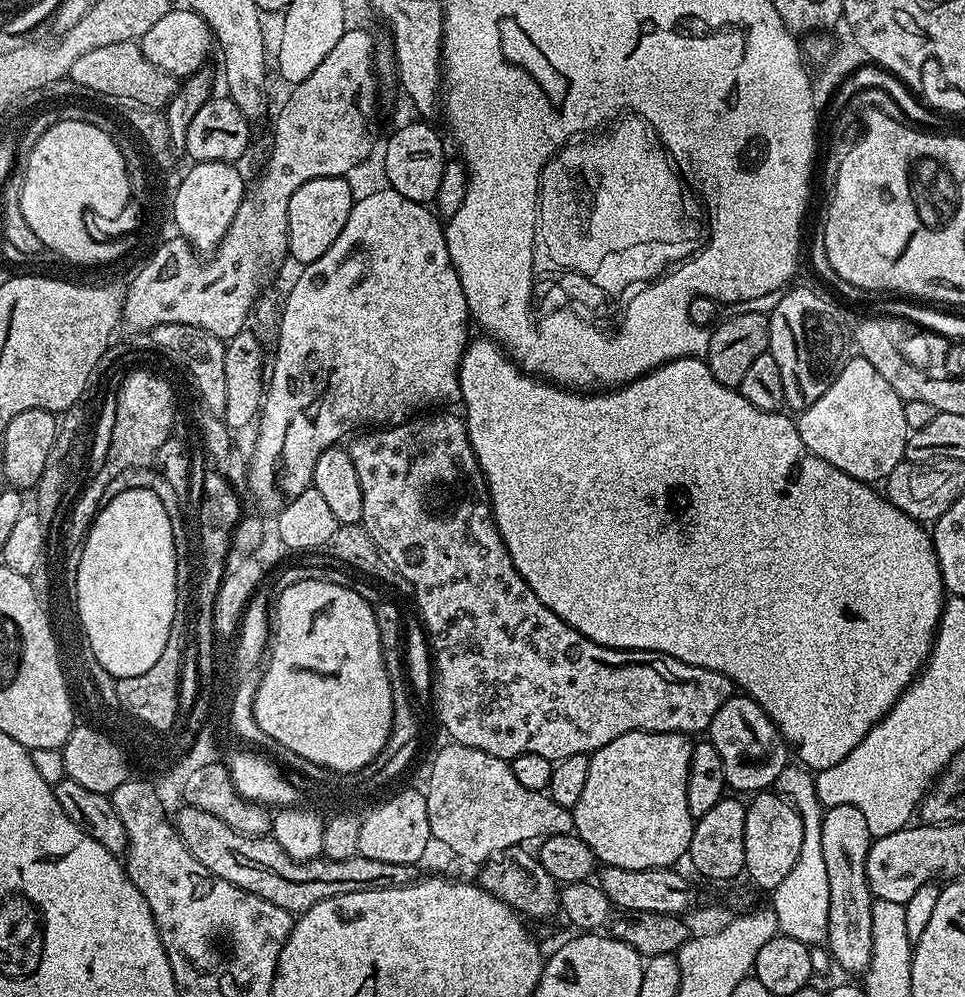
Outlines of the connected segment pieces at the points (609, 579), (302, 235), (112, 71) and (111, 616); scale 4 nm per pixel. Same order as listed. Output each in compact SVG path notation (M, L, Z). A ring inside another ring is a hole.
M473 339L469 343L460 363L459 399L464 400L462 419L468 427L470 446L474 450L476 461L484 475L484 482L488 485L488 500L492 503L492 517L496 523L498 534L502 538L518 574L526 582L526 586L530 586L530 590L534 590L534 594L538 594L538 602L542 602L542 606L554 610L554 614L558 614L558 618L562 618L562 622L566 622L574 630L578 630L578 634L582 634L607 648L627 648L633 652L658 652L670 658L678 658L690 666L721 672L726 679L732 681L743 695L749 696L754 702L758 702L758 706L762 706L762 710L766 710L766 714L774 721L776 729L783 736L784 743L794 753L795 759L805 768L819 770L842 762L846 758L846 754L850 754L850 750L854 750L858 746L858 742L862 742L862 738L866 738L869 730L891 710L899 696L912 685L912 681L920 675L924 661L928 659L928 653L932 650L936 625L940 623L940 613L944 610L946 589L940 577L940 567L934 554L932 538L926 531L925 525L919 520L910 518L902 510L898 510L898 506L894 506L881 493L879 496L872 489L875 487L871 483L854 478L850 474L830 466L830 462L815 456L802 442L800 431L796 428L796 420L791 415L788 415L789 417L784 416L783 411L763 412L758 410L758 406L750 406L750 402L746 402L746 398L739 390L727 388L718 383L703 359L683 356L658 366L653 372L647 372L646 375L639 376L637 380L631 380L628 384L613 387L611 390L596 390L591 394L585 394L583 391L569 390L543 378L533 376L531 372L524 371L515 360L511 359L495 340L483 339Z
M342 176L330 178L314 178L308 180L306 186L298 186L290 198L288 207L288 256L303 266L322 258L330 246L334 246L334 238L342 234L342 226L346 226L346 218L350 218L350 210L354 203L349 181Z
M127 40L114 42L110 46L98 46L98 50L90 50L90 54L82 54L78 62L74 62L70 73L80 88L89 88L97 92L101 98L132 98L142 106L163 109L177 92L178 80L168 72L162 71L154 62L146 58L139 43Z
M128 492L128 496L120 496L116 504L106 503L97 511L87 529L83 544L86 545L87 551L78 571L77 602L74 609L80 615L81 626L102 670L116 680L134 678L150 670L152 660L160 658L160 648L164 648L164 636L168 636L168 620L172 620L172 536L168 536L168 520L164 520L164 508L160 508L160 504L156 504L156 496L148 496L148 492Z

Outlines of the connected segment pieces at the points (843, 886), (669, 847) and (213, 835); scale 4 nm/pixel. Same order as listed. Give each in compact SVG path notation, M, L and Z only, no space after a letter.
M832 818L825 819L822 830L822 858L826 861L826 878L830 878L830 910L828 911L828 939L826 948L832 951L836 964L844 972L863 973L872 957L872 902L873 895L866 878L868 844L840 844L840 824Z
M631 732L630 734L622 734L622 738L614 738L614 742L606 742L606 746L602 746L598 751L591 753L588 756L590 762L590 774L586 774L586 787L582 790L582 798L578 798L575 808L571 809L573 816L573 826L575 835L582 838L582 842L586 842L586 846L590 846L590 850L596 856L597 861L601 865L610 868L621 868L622 870L650 870L651 868L671 868L679 865L679 860L682 861L688 855L688 847L690 846L690 838L692 837L693 819L690 814L690 808L686 806L686 782L688 781L688 771L690 770L690 758L692 757L693 741L682 732Z
M180 806L174 815L177 834L186 850L218 878L238 886L242 890L261 896L274 906L282 906L287 912L299 914L310 906L338 894L350 894L358 890L386 890L415 884L417 865L402 862L378 862L374 858L354 855L345 860L295 860L271 838L244 836L238 830L230 830L226 822L191 806Z

